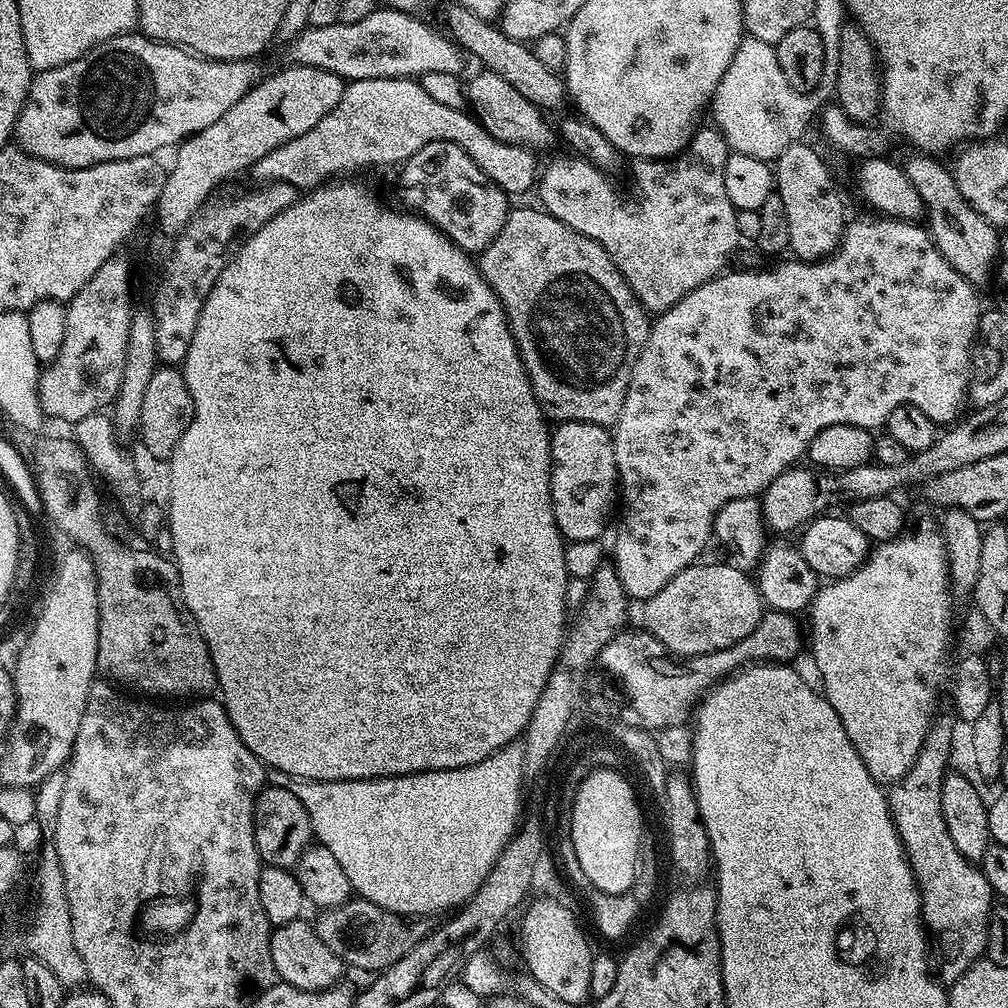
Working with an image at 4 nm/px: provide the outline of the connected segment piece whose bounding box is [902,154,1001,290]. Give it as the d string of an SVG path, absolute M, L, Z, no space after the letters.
M912 155L916 156L910 157L906 162L903 161L902 167L906 178L914 182L914 190L918 190L922 198L926 227L936 244L936 249L940 251L942 258L946 258L946 262L950 262L950 266L954 266L954 270L958 270L958 274L962 274L962 278L966 278L966 282L972 284L973 288L983 289L983 284L993 279L996 256L1001 255L1001 233L996 225L982 218L982 214L978 214L978 210L974 210L970 202L966 202L966 198L962 198L962 190L958 190L951 171L945 165L943 168L936 161L939 159L935 155Z

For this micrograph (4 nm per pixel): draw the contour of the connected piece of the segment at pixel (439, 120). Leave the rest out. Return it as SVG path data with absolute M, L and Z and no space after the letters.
M370 78L345 83L338 106L306 134L298 134L290 142L270 150L266 158L258 158L250 169L256 182L289 183L298 190L311 190L345 174L356 174L363 168L380 168L383 164L403 165L426 142L454 142L478 162L478 170L486 174L509 197L537 187L537 153L523 144L507 144L494 138L480 121L467 111L451 108L435 98L412 78Z

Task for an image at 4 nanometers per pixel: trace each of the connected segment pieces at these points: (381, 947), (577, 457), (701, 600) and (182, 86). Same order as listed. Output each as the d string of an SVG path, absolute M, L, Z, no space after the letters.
M349 898L340 906L325 908L317 916L320 917L314 920L314 927L318 938L322 938L322 942L326 942L326 946L330 946L349 969L361 968L371 974L379 974L394 966L398 958L426 939L434 927L431 919L416 918L409 922L403 916L359 898Z
M565 420L550 432L552 438L552 509L560 534L568 542L601 539L612 503L618 500L613 433L603 424Z
M731 562L704 563L691 564L642 604L643 627L677 658L726 650L734 646L734 642L742 642L742 638L758 626L766 611L760 589L745 569L737 568Z
M143 34L115 36L94 46L82 58L66 62L66 66L33 75L28 97L16 119L14 140L23 152L63 168L89 168L107 160L160 154L163 148L171 149L218 122L261 79L262 71L256 63L255 59L205 60L187 48L163 44Z

